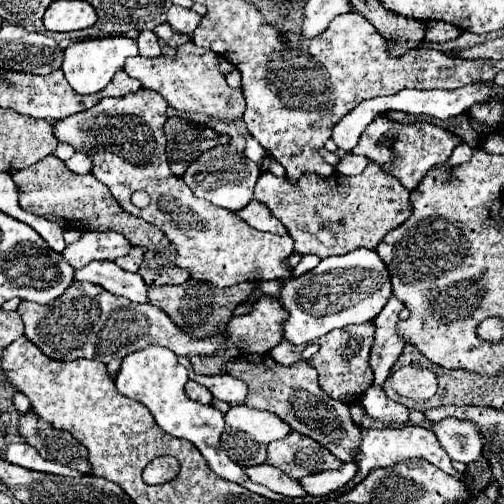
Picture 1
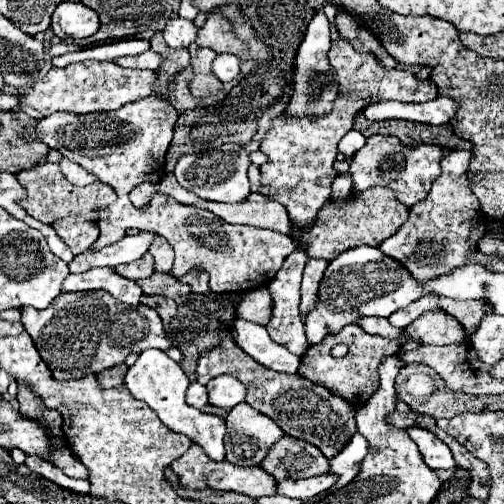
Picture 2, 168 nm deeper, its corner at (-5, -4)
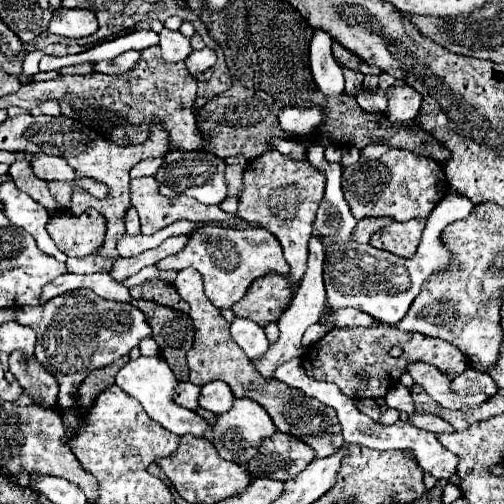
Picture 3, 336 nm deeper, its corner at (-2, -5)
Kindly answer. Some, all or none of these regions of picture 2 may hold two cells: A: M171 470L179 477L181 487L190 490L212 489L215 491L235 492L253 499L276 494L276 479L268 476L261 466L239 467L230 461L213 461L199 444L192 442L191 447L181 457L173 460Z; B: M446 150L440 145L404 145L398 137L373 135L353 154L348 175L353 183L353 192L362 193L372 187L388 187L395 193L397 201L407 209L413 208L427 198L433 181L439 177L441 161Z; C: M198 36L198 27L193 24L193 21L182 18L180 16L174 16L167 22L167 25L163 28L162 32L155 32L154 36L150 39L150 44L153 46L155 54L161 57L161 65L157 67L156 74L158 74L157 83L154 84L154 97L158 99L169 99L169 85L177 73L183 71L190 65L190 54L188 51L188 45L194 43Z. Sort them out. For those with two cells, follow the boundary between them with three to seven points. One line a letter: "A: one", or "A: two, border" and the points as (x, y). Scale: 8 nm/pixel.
A: one
B: one
C: two, border (162, 32), (164, 41), (170, 48), (187, 48)

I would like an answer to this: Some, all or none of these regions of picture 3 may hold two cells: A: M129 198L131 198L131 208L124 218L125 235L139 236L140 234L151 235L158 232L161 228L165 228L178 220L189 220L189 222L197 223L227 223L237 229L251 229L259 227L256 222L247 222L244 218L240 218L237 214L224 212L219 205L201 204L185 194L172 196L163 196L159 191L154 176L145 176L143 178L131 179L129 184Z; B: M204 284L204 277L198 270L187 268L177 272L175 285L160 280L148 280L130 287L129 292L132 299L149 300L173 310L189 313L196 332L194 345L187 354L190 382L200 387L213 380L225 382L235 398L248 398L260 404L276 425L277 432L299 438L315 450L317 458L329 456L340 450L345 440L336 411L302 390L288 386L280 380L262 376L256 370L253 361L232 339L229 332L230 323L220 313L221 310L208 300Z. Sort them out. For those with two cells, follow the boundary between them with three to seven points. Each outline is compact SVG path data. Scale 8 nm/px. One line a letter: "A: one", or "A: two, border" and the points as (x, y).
A: two, border (131, 204), (137, 211), (140, 231), (142, 233)
B: two, border (175, 285), (177, 293), (187, 303), (189, 312)

